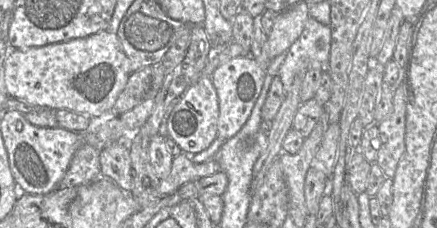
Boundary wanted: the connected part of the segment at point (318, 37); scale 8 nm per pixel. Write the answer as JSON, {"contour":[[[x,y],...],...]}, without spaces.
{"contour":[[[310,16],[298,39],[286,51],[285,60],[278,71],[278,77],[286,93],[291,90],[298,71],[327,69],[330,47],[330,27]]]}

